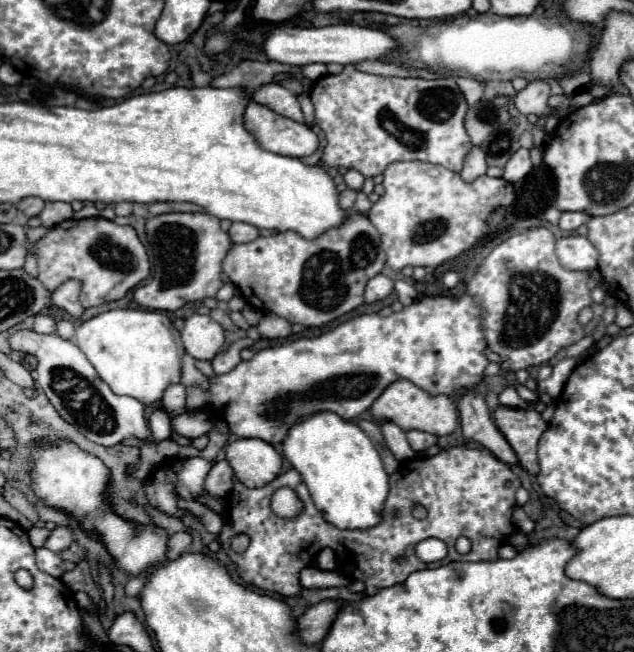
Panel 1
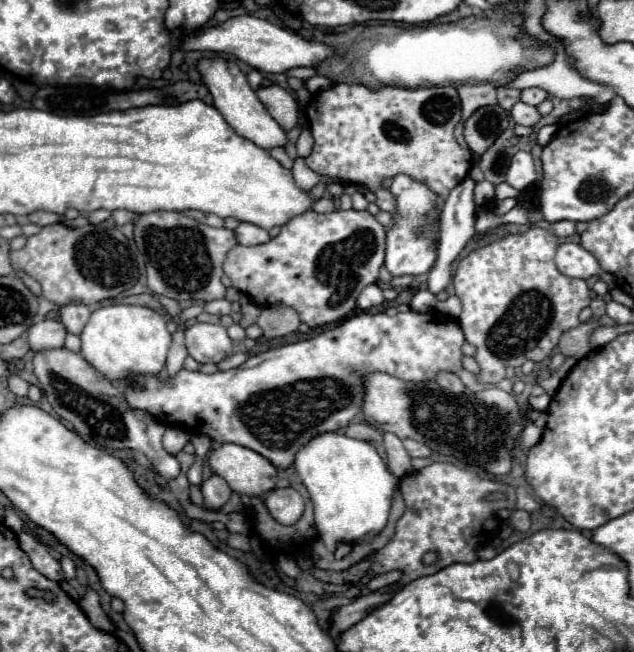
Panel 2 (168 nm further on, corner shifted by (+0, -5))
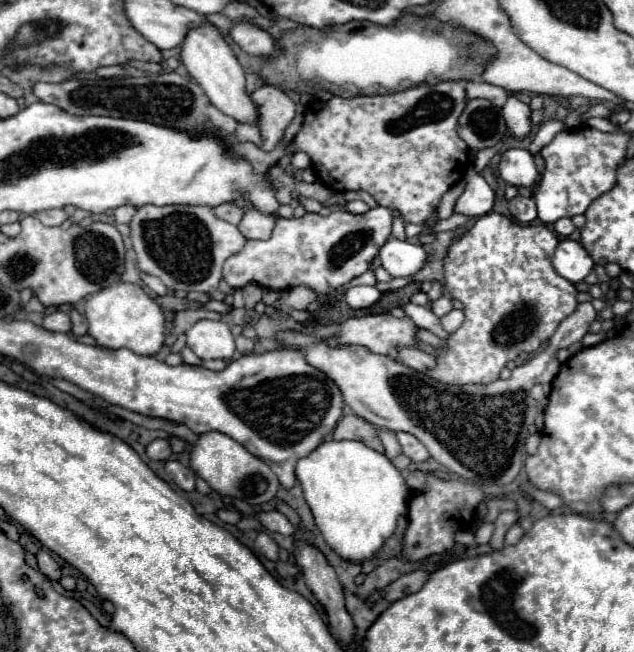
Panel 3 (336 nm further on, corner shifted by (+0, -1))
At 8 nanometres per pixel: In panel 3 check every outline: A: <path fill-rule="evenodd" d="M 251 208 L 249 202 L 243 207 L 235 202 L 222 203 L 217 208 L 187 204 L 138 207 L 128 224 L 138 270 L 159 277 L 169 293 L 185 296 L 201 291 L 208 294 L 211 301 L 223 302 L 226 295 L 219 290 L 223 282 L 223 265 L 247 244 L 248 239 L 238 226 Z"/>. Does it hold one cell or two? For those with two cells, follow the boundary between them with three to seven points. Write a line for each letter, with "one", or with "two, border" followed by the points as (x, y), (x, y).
A: two, border (214, 208), (213, 211), (221, 218), (237, 226)

